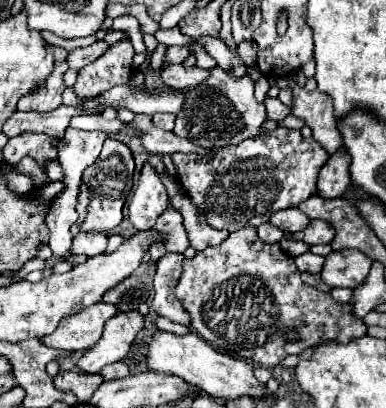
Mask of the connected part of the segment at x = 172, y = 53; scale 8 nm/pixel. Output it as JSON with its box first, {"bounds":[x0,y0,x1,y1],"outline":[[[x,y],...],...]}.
{"bounds":[165,45,191,63],"outline":[[[173,45],[173,47],[167,47],[167,53],[165,53],[165,63],[183,63],[183,59],[189,55],[191,51],[187,47],[179,47],[179,45]]]}

